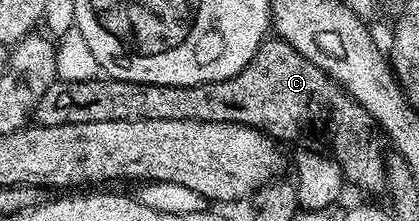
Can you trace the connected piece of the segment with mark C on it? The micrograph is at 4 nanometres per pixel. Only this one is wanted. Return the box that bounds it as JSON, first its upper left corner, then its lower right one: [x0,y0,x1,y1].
[33,37,387,192]

